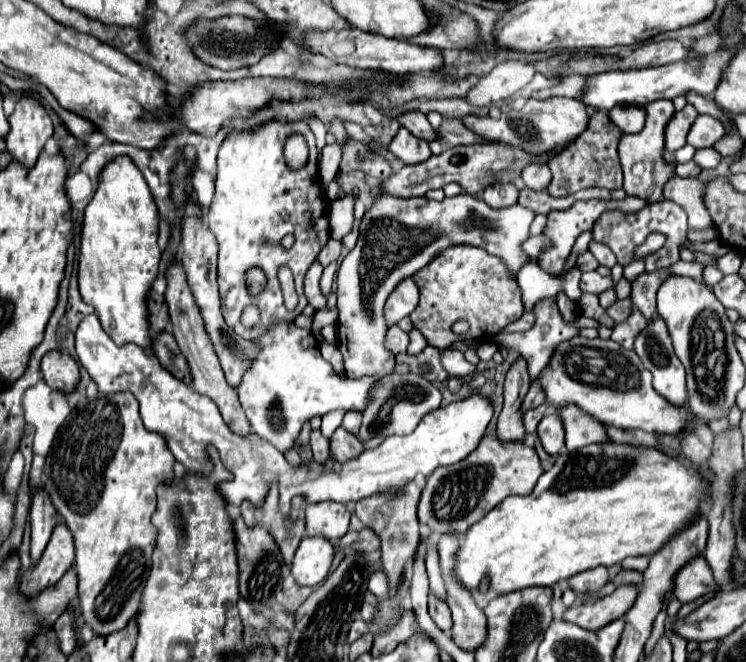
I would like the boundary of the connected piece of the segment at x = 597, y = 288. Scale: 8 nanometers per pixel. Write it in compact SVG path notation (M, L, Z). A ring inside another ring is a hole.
M597 271L583 273L583 277L581 277L581 289L587 291L587 293L597 293L599 295L599 293L603 293L607 289L613 289L613 287L615 287L613 279L601 277Z

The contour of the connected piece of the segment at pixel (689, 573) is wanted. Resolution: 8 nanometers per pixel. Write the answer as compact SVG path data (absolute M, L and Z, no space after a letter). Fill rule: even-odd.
M699 555L699 559L691 559L691 563L687 563L687 567L681 567L681 571L673 579L673 593L681 603L695 601L697 597L713 591L719 591L719 587L703 555Z

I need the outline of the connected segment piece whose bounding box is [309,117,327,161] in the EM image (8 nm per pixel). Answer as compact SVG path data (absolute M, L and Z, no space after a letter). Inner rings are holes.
M311 117L309 119L309 127L311 127L311 131L315 133L315 139L317 139L317 151L319 151L319 161L321 161L321 151L323 151L323 147L327 145L325 143L325 125L317 119L317 117Z

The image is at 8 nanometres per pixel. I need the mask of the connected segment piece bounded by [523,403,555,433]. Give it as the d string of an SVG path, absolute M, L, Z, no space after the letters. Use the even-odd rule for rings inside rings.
M541 405L541 407L537 407L537 409L529 409L525 415L523 415L523 425L525 425L525 431L527 433L533 433L535 429L537 429L537 423L541 421L541 417L545 415L545 411L547 413L551 413L551 411L555 411L555 409L551 409L551 405Z

